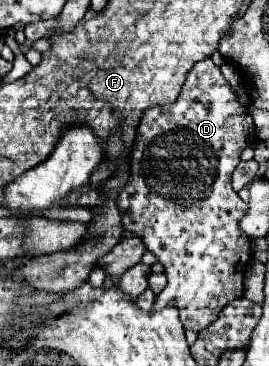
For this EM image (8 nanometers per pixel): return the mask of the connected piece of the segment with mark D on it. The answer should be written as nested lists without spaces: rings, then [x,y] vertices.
[[[207,56],[205,60],[201,60],[199,64],[193,64],[193,68],[187,72],[183,90],[179,94],[179,98],[173,104],[163,104],[163,106],[153,106],[147,108],[141,116],[141,124],[137,128],[137,136],[133,142],[133,150],[131,150],[131,176],[129,182],[125,184],[125,188],[121,190],[121,194],[117,196],[117,206],[123,218],[123,228],[135,236],[139,236],[145,244],[145,248],[149,252],[153,252],[157,256],[157,260],[163,264],[165,268],[165,276],[167,276],[167,286],[163,288],[163,292],[157,296],[155,300],[155,308],[153,310],[161,310],[165,306],[177,306],[179,314],[181,314],[181,322],[185,328],[191,328],[195,332],[207,328],[217,314],[221,312],[221,308],[225,304],[229,304],[235,298],[243,296],[243,280],[245,280],[245,270],[251,262],[251,240],[239,230],[239,220],[243,218],[243,214],[247,212],[247,204],[237,196],[237,192],[231,188],[231,174],[233,168],[239,164],[241,160],[241,152],[245,150],[245,146],[249,146],[253,142],[253,120],[247,114],[247,110],[241,106],[241,102],[237,100],[235,92],[231,90],[229,82],[223,78],[219,66]]]

